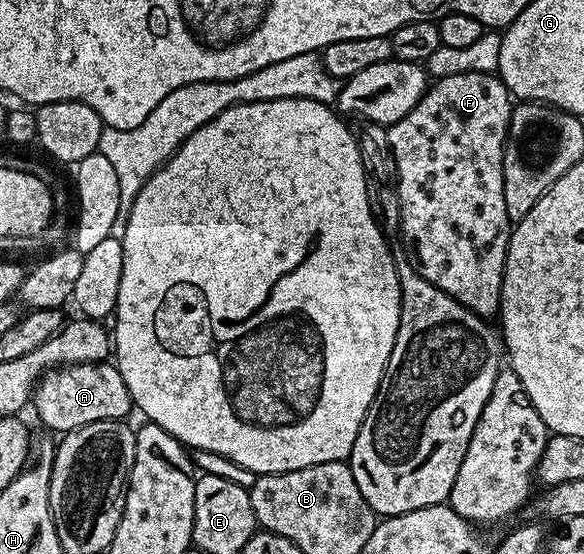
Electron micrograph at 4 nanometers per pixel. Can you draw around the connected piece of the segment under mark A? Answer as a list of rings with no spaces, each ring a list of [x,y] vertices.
[[[110,361],[83,362],[79,366],[60,366],[46,371],[33,395],[33,407],[51,430],[66,432],[94,422],[114,422],[132,413],[133,403],[118,366]]]

